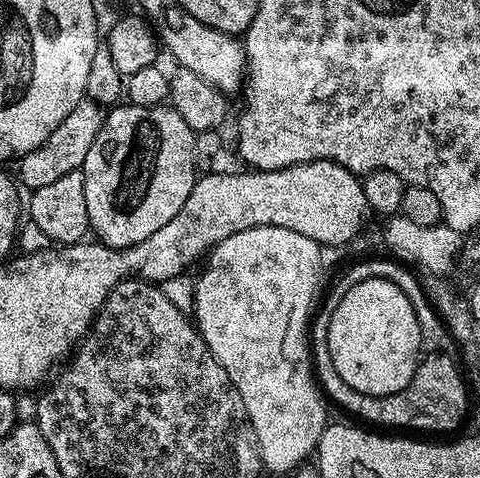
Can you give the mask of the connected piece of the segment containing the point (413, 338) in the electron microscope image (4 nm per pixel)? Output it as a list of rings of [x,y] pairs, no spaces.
[[[377,278],[355,284],[355,288],[351,288],[347,296],[339,300],[329,321],[327,344],[329,355],[335,364],[335,372],[339,372],[339,376],[343,376],[343,381],[351,384],[355,392],[363,392],[371,396],[397,394],[403,388],[407,388],[415,376],[417,363],[423,354],[419,320],[416,319],[411,300],[395,284]]]

